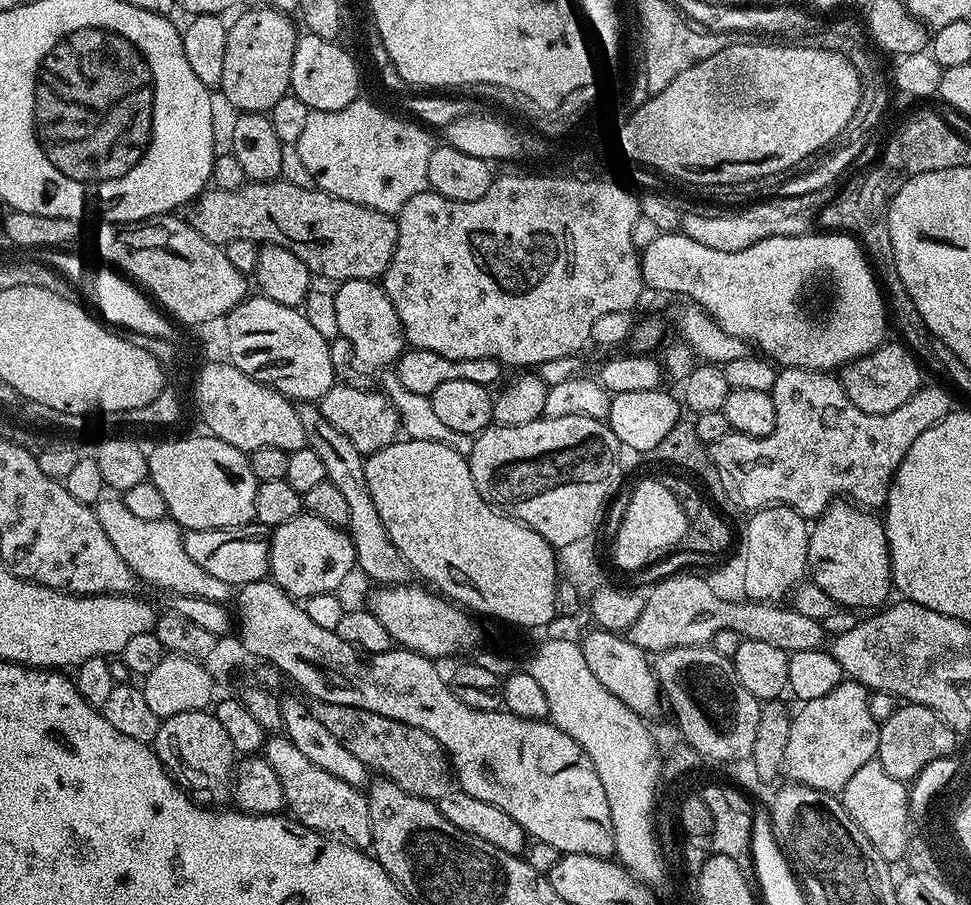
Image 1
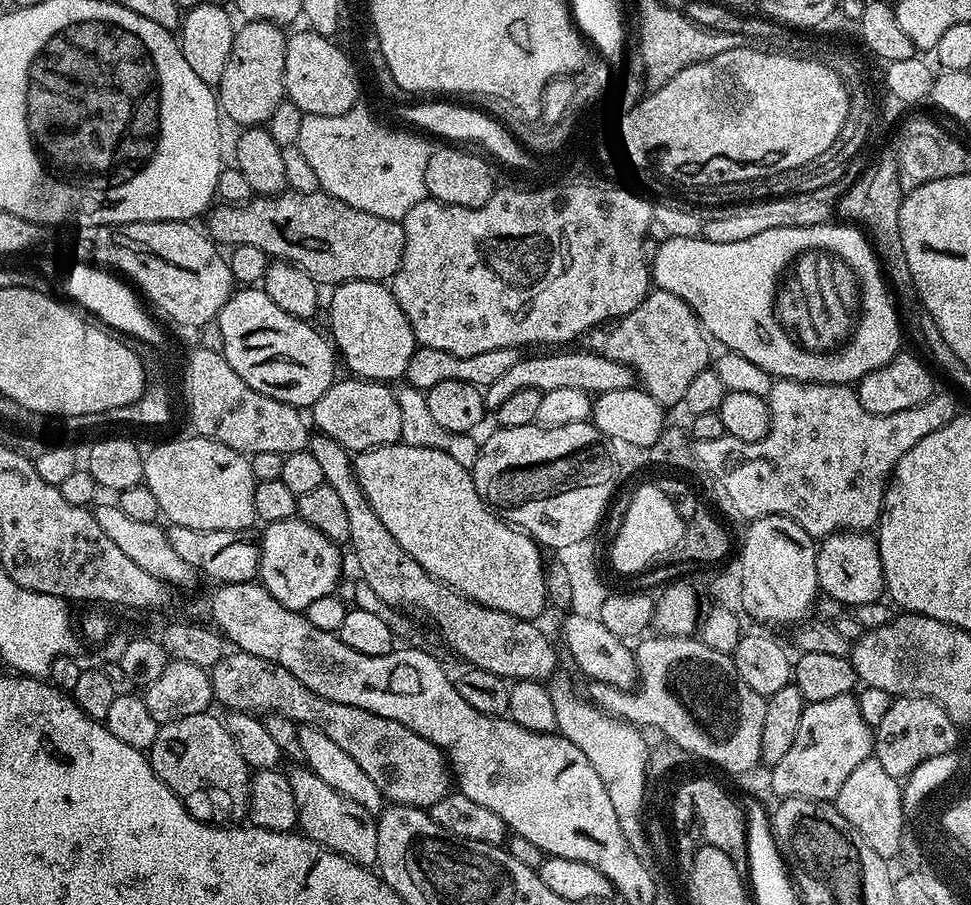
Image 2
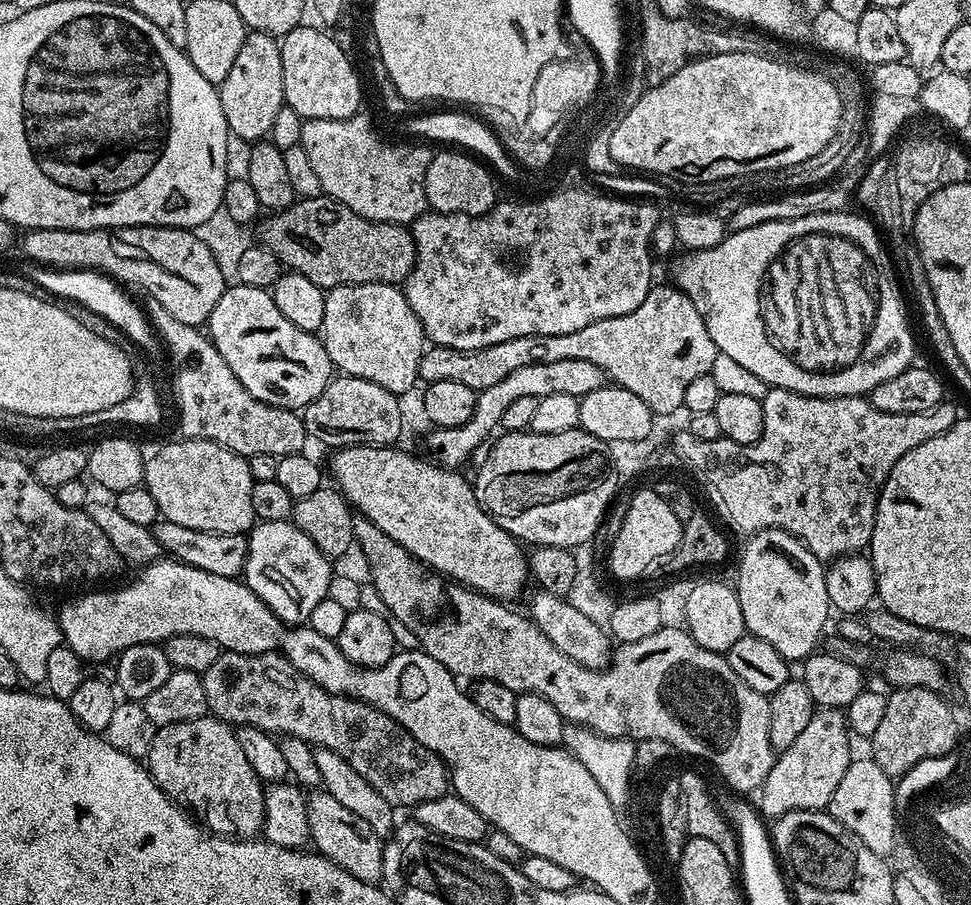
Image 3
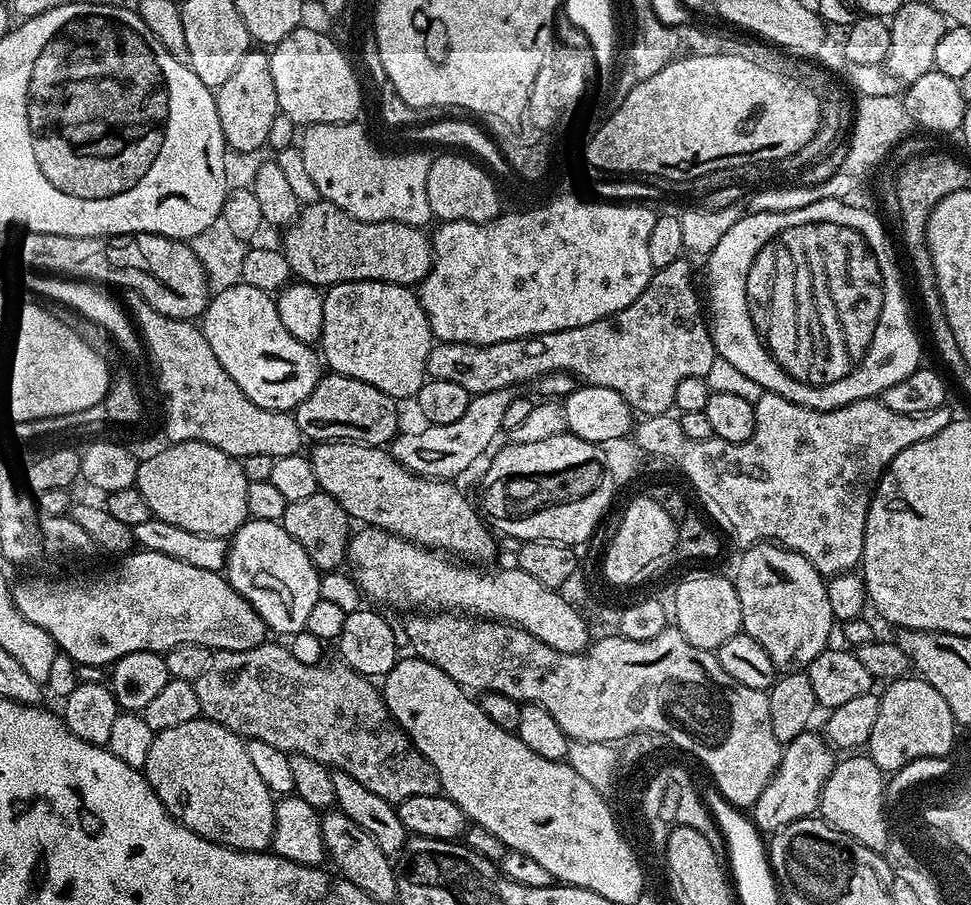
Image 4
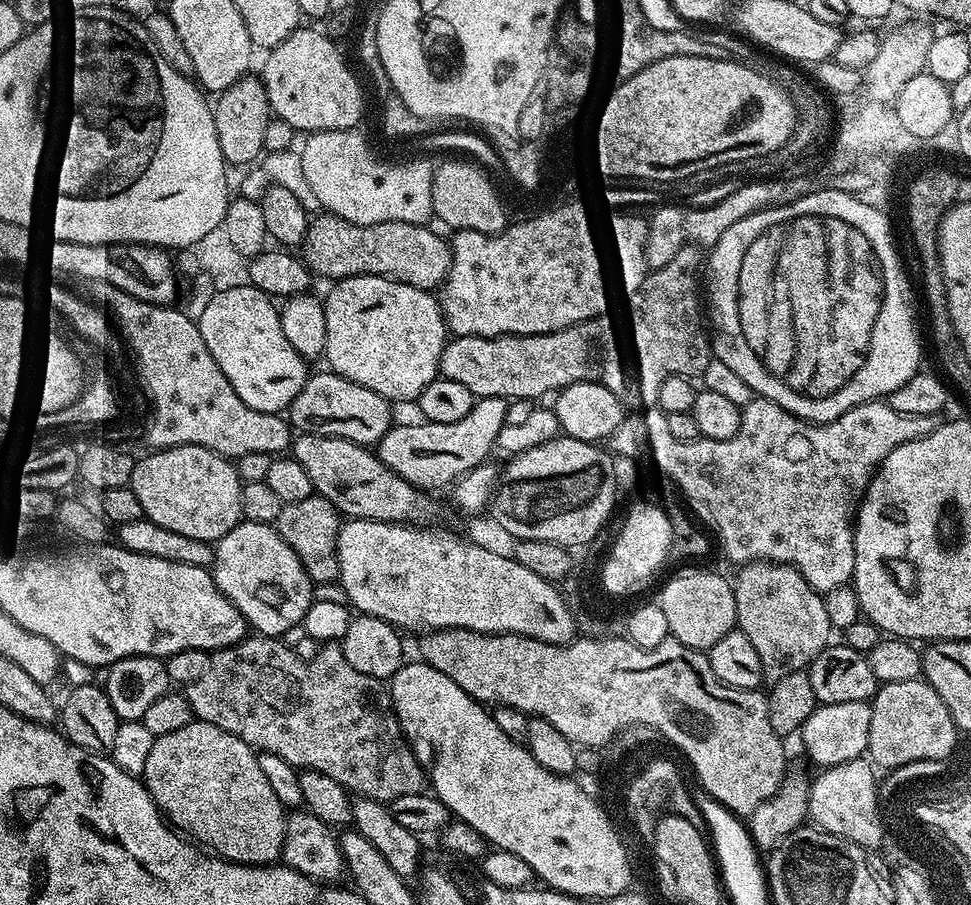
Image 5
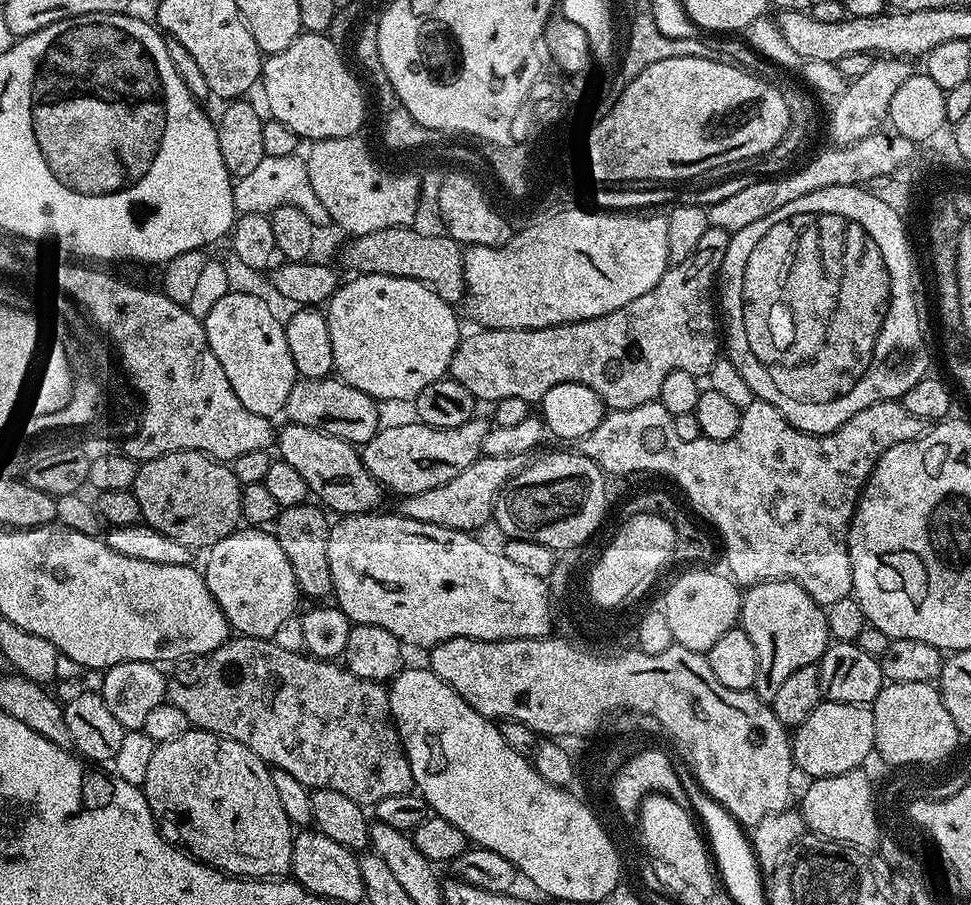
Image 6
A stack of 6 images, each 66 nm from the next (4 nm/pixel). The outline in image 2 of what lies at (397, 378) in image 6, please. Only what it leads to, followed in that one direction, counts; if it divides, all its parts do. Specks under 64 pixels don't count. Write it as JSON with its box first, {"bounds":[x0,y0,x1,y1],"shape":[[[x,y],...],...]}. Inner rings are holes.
{"bounds":[328,280,418,378],"shape":[[[348,280],[335,285],[331,292],[332,301],[328,304],[328,324],[332,327],[330,340],[342,353],[343,363],[345,360],[357,377],[384,378],[387,372],[399,373],[410,366],[410,358],[418,347],[416,335],[387,283]]]}

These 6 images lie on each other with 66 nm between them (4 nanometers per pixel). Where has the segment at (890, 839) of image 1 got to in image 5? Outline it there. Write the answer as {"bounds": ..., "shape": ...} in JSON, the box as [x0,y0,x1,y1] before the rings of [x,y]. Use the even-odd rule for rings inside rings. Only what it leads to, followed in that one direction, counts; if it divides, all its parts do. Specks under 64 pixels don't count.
{"bounds":[808,759,884,850],"shape":[[[867,759],[851,760],[817,771],[808,789],[808,814],[811,823],[824,832],[846,838],[859,848],[876,850],[884,836],[882,804],[878,799],[877,769]]]}

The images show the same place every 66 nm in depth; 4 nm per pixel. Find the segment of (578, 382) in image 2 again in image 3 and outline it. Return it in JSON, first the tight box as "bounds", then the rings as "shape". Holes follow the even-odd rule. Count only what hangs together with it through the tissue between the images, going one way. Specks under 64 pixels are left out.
{"bounds":[423,358,606,470],"shape":[[[566,358],[562,362],[534,362],[534,366],[522,366],[518,370],[514,370],[508,377],[502,378],[502,382],[497,382],[494,386],[486,386],[486,390],[476,393],[476,405],[474,406],[474,414],[470,414],[470,422],[462,422],[462,426],[454,426],[453,428],[438,428],[432,431],[429,431],[428,441],[425,442],[423,451],[426,453],[427,459],[431,460],[434,464],[439,464],[441,468],[450,468],[453,470],[459,469],[461,466],[459,464],[464,464],[472,455],[475,454],[476,448],[483,449],[485,447],[484,439],[491,434],[492,431],[497,431],[500,428],[500,423],[502,422],[502,414],[506,414],[508,407],[514,403],[518,398],[550,398],[550,394],[570,394],[574,397],[582,397],[586,394],[594,394],[594,390],[605,387],[606,377],[602,370],[598,370],[598,366],[594,366],[594,362],[581,362],[578,358]]]}

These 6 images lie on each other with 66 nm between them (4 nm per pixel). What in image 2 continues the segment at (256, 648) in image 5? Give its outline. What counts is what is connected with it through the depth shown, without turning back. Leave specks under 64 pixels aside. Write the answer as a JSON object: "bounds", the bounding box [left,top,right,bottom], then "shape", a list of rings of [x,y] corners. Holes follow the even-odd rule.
{"bounds":[210,650,450,810],"shape":[[[232,650],[225,654],[210,670],[212,677],[212,695],[217,705],[221,704],[228,712],[251,712],[253,714],[275,714],[296,721],[297,725],[317,728],[333,742],[342,746],[358,766],[362,766],[368,776],[378,778],[380,792],[385,801],[394,804],[405,804],[411,808],[430,810],[438,798],[450,791],[450,765],[443,752],[434,742],[422,738],[422,734],[414,734],[402,722],[394,722],[390,718],[382,718],[378,714],[370,714],[370,710],[362,710],[358,706],[350,706],[342,702],[330,702],[314,690],[302,686],[286,666],[278,666],[273,660],[258,658],[249,652]]]}

